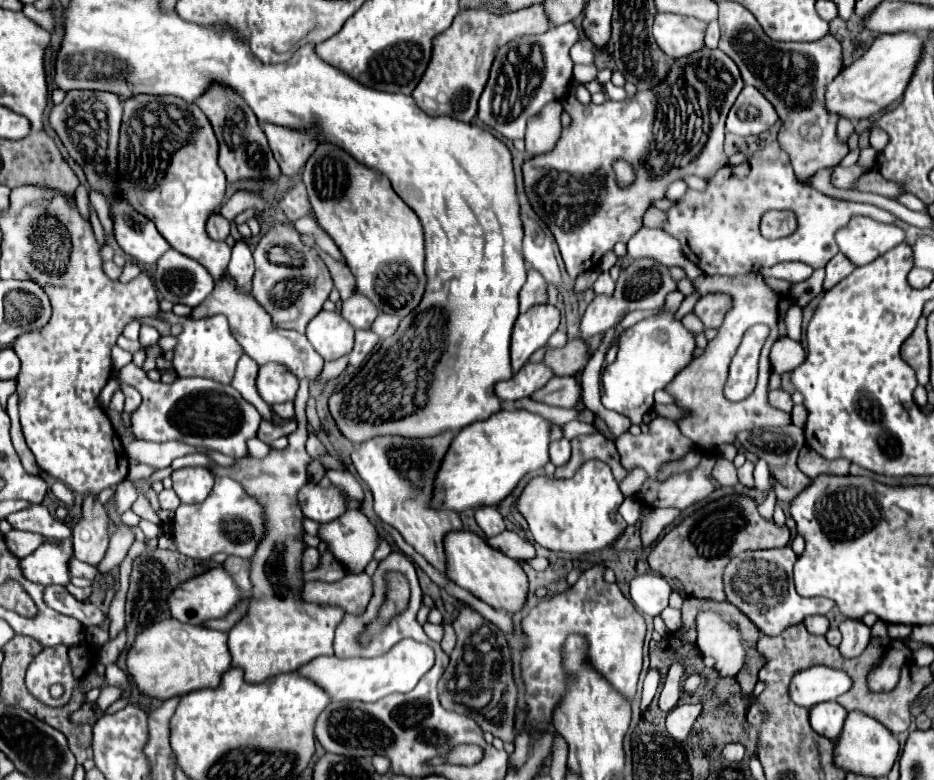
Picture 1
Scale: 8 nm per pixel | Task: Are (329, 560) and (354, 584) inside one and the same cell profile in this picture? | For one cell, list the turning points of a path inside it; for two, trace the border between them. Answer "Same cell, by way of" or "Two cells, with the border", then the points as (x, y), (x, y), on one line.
Two cells, with the border (305, 581), (312, 581), (313, 579), (316, 579), (319, 581), (337, 582), (338, 580), (344, 578), (344, 576), (349, 575), (350, 572)

